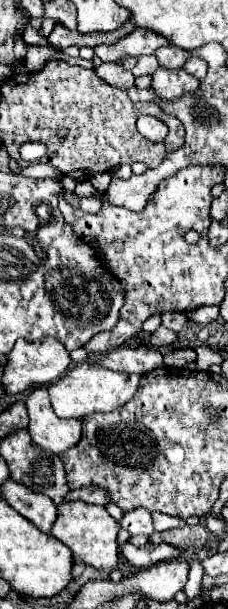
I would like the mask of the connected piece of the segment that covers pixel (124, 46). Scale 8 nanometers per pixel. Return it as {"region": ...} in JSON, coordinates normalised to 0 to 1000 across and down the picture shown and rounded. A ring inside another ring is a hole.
{"region":[[[592,48],[548,64],[496,71],[496,74],[425,74],[417,90],[443,100],[522,103],[557,90],[680,90],[680,84],[741,67],[724,61],[697,61],[689,54],[645,54],[636,48]]]}

